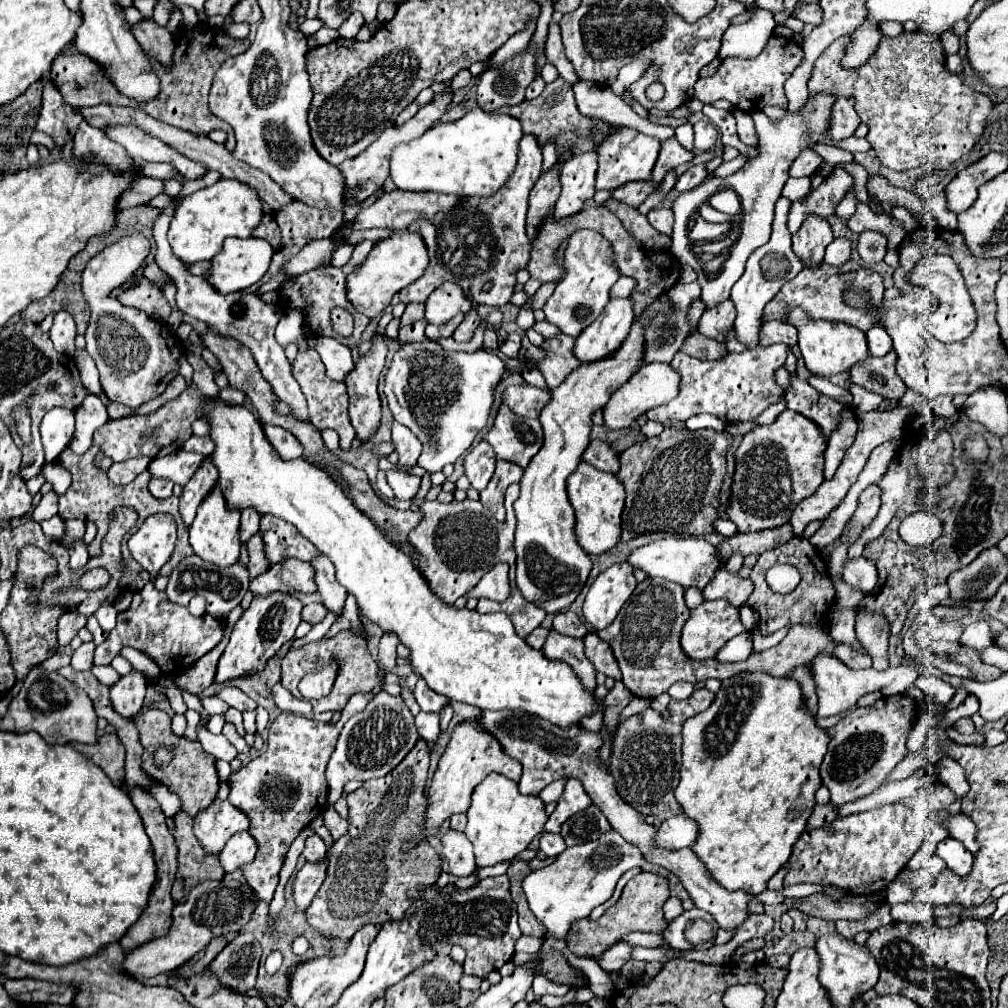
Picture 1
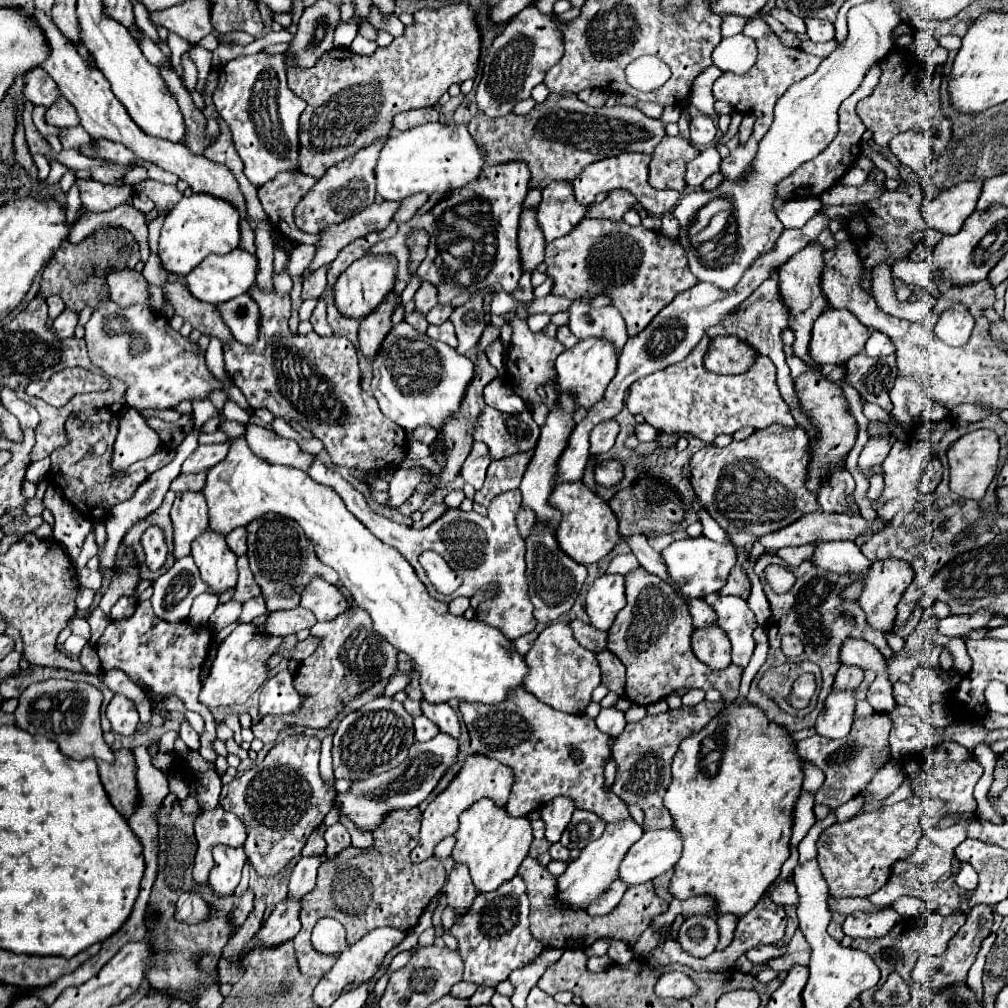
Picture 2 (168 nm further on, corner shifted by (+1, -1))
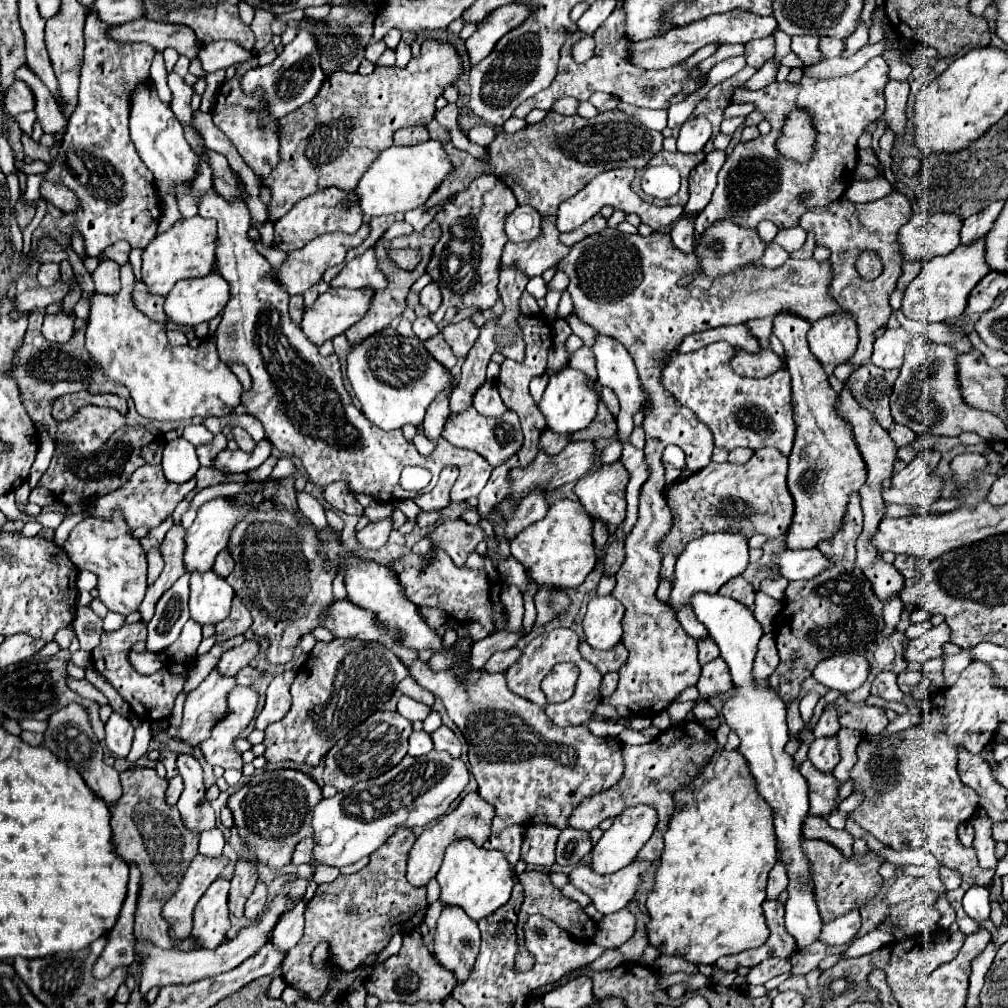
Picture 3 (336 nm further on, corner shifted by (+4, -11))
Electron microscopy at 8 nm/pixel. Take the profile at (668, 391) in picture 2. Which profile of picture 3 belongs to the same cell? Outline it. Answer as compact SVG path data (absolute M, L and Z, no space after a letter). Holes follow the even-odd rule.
M724 341L679 354L667 368L663 368L661 384L681 406L693 410L695 416L709 426L717 448L733 450L745 446L759 450L773 446L789 456L795 438L789 374L779 370L767 378L743 378L731 370L731 356L733 346Z

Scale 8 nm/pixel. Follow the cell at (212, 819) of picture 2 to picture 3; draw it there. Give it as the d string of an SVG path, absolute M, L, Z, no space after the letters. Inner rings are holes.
M197 854L189 864L179 892L175 892L175 896L163 906L163 916L171 920L171 932L175 932L177 940L183 940L183 936L191 934L193 910L199 898L205 894L209 884L219 878L227 864L229 858L223 854L217 858Z

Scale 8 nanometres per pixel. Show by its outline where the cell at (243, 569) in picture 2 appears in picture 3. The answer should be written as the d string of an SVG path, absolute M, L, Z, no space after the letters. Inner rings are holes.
M235 596L229 616L217 624L219 642L227 640L227 638L233 638L237 634L245 634L245 630L251 626L251 622L253 620L251 620L251 614L249 614L247 606L243 606L243 602Z

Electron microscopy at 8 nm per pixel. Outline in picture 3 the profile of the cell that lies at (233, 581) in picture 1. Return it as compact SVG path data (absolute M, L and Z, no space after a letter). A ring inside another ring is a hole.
M185 572L157 602L155 616L151 618L147 648L151 652L161 652L171 646L183 624L187 622L187 602L189 602L189 574Z

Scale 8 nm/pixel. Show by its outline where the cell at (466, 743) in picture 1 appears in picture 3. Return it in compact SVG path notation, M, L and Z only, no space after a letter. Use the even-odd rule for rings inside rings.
M469 792L461 802L459 806L441 818L441 822L437 822L435 826L427 828L413 844L411 852L409 852L409 864L407 864L407 880L413 884L413 886L425 886L429 882L429 878L433 878L441 866L441 860L443 860L443 854L445 854L445 848L453 842L453 840L459 840L459 838L471 838L475 840L479 846L491 836L491 822L495 818L495 808L491 804L487 804L487 800L483 800L479 796L479 792Z

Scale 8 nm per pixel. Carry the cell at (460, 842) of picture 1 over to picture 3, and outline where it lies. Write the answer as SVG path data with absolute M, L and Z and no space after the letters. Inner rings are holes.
M447 906L437 920L435 932L435 958L449 968L459 982L463 982L479 952L479 928L463 908Z

